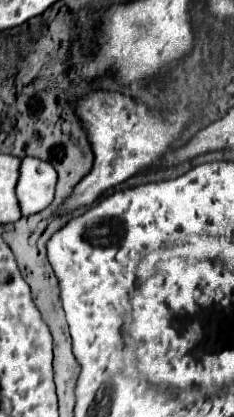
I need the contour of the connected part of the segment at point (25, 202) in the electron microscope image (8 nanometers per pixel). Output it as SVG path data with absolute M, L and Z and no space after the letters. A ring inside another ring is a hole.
M22 158L20 178L16 184L16 196L22 216L36 214L52 204L54 184L58 174L48 162L38 158Z

